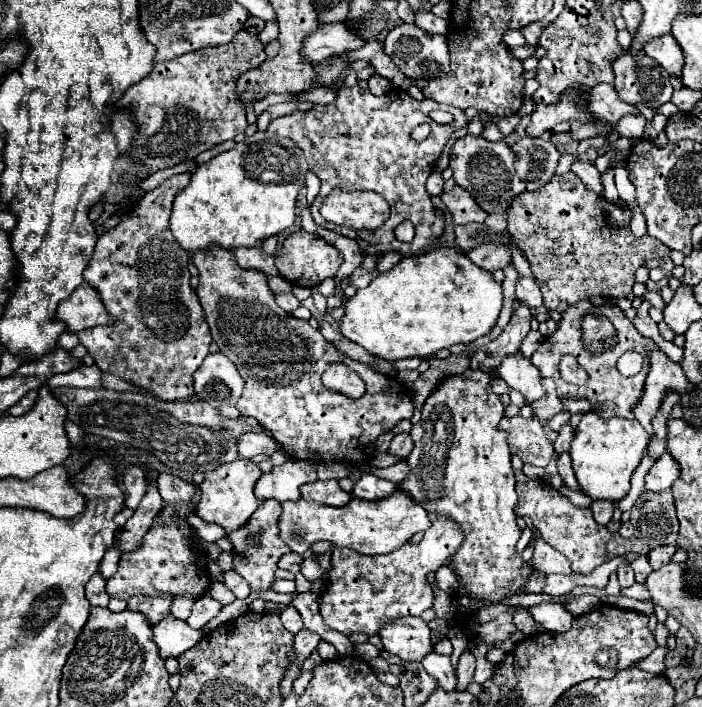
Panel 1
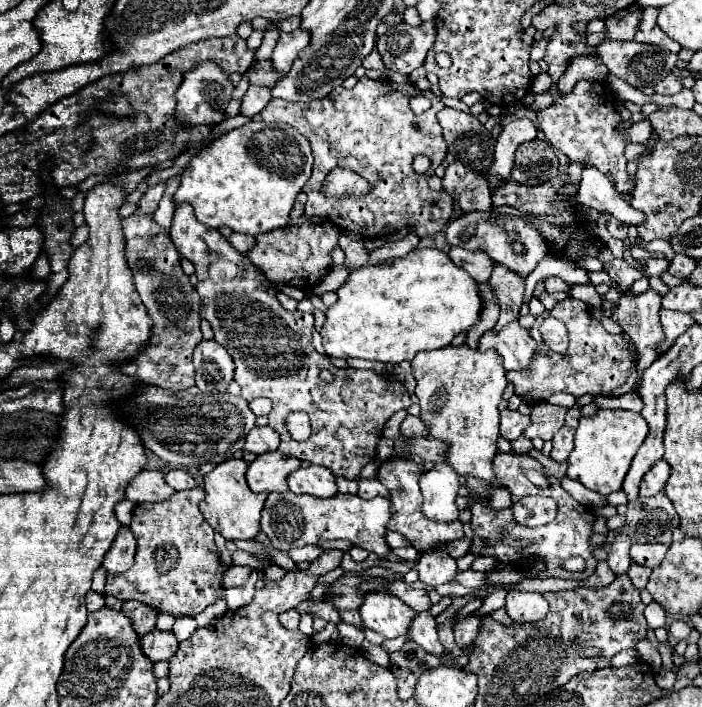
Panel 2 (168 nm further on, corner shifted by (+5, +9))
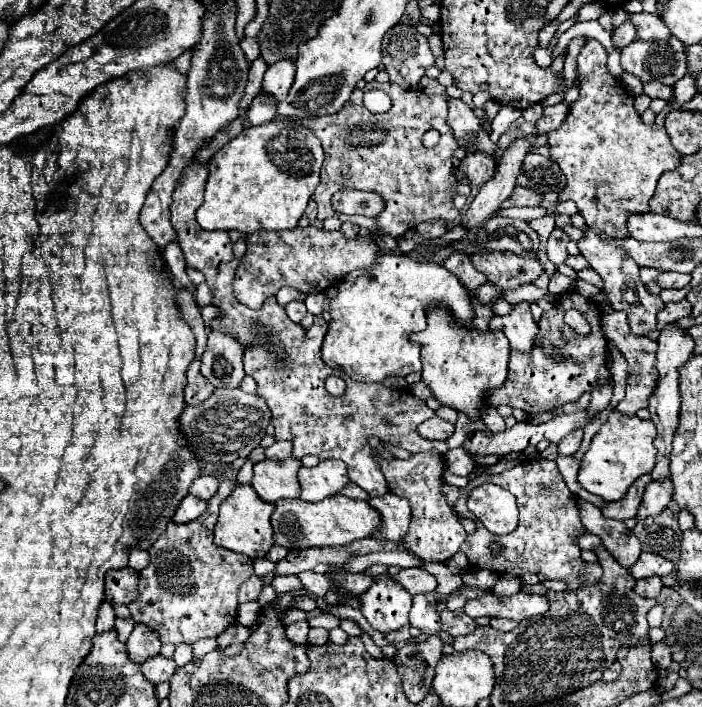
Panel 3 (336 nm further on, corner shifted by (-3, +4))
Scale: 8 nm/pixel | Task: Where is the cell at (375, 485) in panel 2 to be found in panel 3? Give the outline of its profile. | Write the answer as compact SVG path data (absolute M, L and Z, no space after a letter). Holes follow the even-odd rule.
M388 492L384 496L370 498L368 502L374 506L374 510L382 518L382 526L380 526L380 530L376 530L372 534L372 538L402 544L406 538L406 532L408 532L408 524L410 524L408 502L404 502L404 498L398 498L392 492Z

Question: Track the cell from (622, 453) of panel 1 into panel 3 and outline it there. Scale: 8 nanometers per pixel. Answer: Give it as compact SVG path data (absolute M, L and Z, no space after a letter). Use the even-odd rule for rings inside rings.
M618 410L608 414L608 420L594 434L588 452L582 458L578 482L590 494L600 496L606 502L624 498L628 488L644 474L650 474L656 466L656 426L650 420L642 420L636 414L620 414Z

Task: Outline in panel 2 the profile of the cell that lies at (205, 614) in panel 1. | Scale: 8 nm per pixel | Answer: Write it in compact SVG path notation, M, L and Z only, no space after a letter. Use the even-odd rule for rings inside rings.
M184 615L184 617L178 617L178 619L176 619L172 631L176 631L178 641L184 641L184 639L188 639L188 637L196 631L196 627L198 627L198 625L196 625L194 617L192 617L192 615Z

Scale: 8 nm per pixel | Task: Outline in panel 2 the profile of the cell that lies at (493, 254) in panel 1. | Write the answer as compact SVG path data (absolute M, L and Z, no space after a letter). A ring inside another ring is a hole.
M452 247L448 255L452 257L452 261L458 267L462 267L464 271L468 271L480 283L488 281L490 273L492 273L492 269L496 265L492 261L492 257L486 257L486 253L480 253L480 251L468 251L468 249L456 249L456 247Z

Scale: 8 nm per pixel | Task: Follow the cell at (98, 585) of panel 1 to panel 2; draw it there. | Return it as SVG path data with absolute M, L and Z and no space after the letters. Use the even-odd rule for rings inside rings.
M88 591L86 593L86 607L88 611L98 611L104 607L104 595L96 593L96 591Z

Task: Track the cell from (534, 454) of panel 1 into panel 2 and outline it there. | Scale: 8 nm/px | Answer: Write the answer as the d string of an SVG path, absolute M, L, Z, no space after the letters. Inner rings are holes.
M504 409L500 413L500 429L502 429L502 437L508 441L514 441L518 437L524 435L526 427L532 423L532 419L528 415L522 415L520 411L510 411Z

